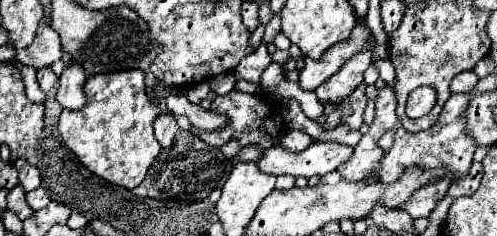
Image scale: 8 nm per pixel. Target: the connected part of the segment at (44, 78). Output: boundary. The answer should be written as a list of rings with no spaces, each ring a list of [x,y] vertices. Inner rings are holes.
[[[45,67],[45,69],[39,69],[39,71],[37,71],[37,81],[39,81],[41,91],[47,93],[47,91],[51,91],[51,89],[55,87],[57,75],[53,75],[53,73],[49,71],[49,67]]]

